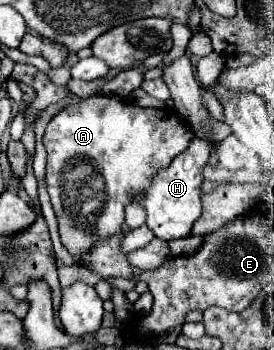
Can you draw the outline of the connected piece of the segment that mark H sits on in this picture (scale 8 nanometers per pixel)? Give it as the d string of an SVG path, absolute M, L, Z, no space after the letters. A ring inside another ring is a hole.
M195 137L191 141L191 147L177 155L167 169L159 169L155 177L151 179L151 185L145 191L131 193L131 203L139 203L145 213L147 221L145 225L155 233L161 241L181 239L191 233L193 223L201 215L201 183L203 183L203 167L209 161L211 145L205 139Z

